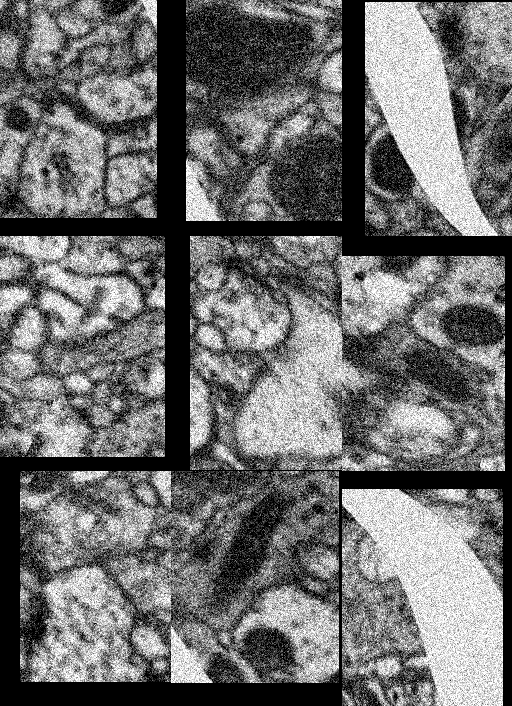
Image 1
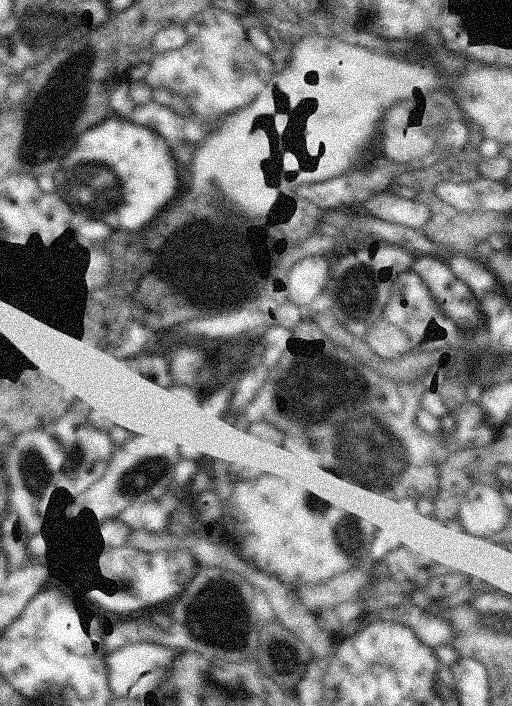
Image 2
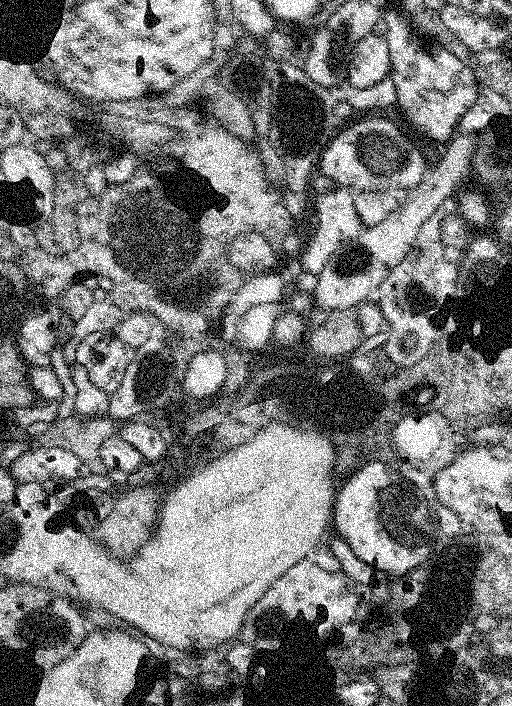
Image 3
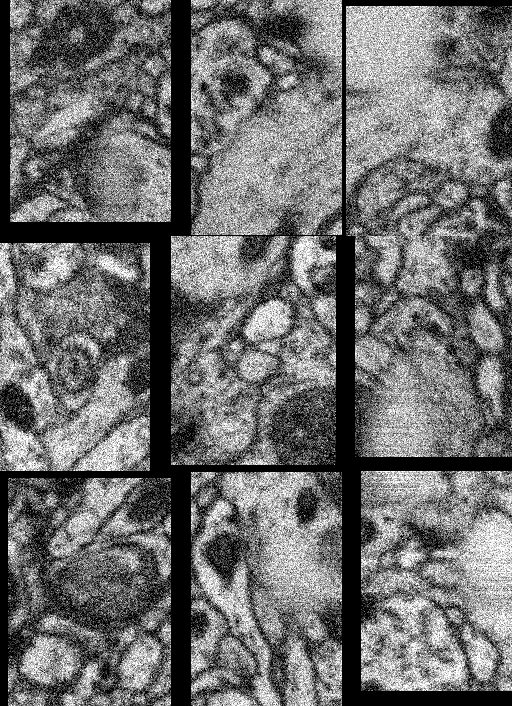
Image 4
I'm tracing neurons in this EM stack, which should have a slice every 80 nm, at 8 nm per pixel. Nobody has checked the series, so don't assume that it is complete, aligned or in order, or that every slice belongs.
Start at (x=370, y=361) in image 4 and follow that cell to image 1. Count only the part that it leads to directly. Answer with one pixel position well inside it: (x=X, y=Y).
(x=19, y=364)

